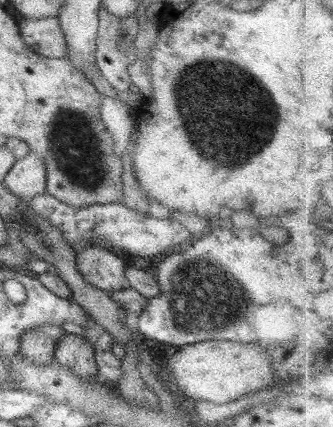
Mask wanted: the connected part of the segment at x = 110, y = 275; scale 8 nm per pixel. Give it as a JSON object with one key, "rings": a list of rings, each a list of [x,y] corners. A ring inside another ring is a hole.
{"rings":[[[88,247],[84,252],[78,249],[76,267],[88,284],[108,294],[128,286],[124,260],[110,249]]]}

